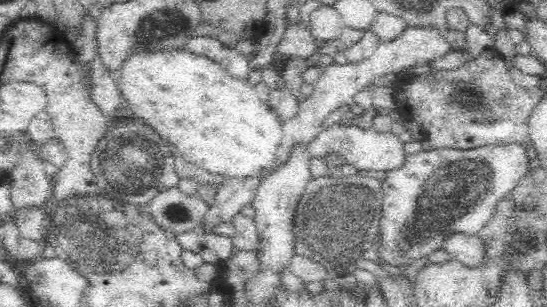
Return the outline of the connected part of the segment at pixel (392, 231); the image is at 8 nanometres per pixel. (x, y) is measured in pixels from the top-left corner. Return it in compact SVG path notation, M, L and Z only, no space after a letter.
M507 144L483 146L465 152L454 149L421 150L408 154L402 168L387 172L382 184L382 209L379 214L379 230L383 233L385 247L378 249L381 259L391 266L410 265L414 260L428 257L435 249L442 248L443 237L452 232L476 235L495 214L495 205L515 187L515 181L530 171L528 146Z

